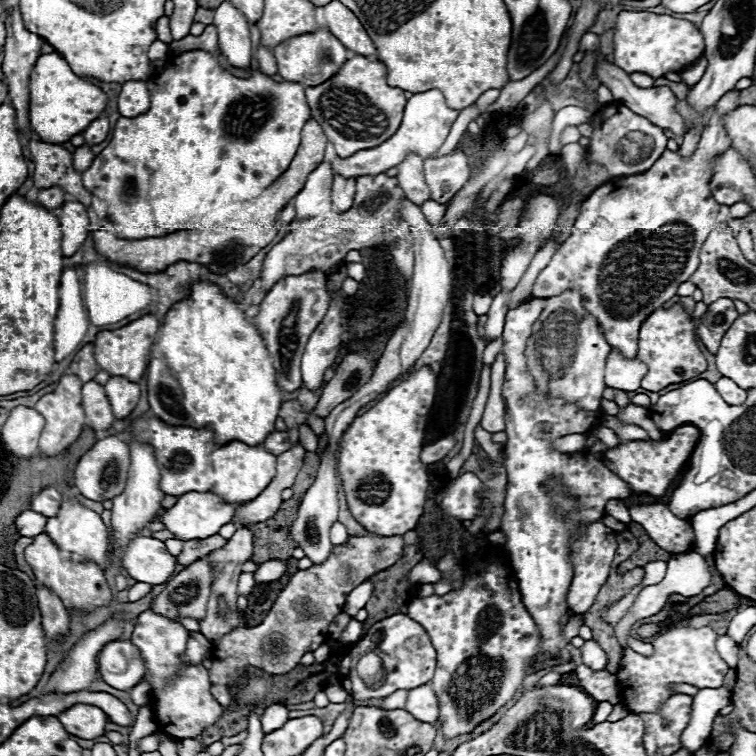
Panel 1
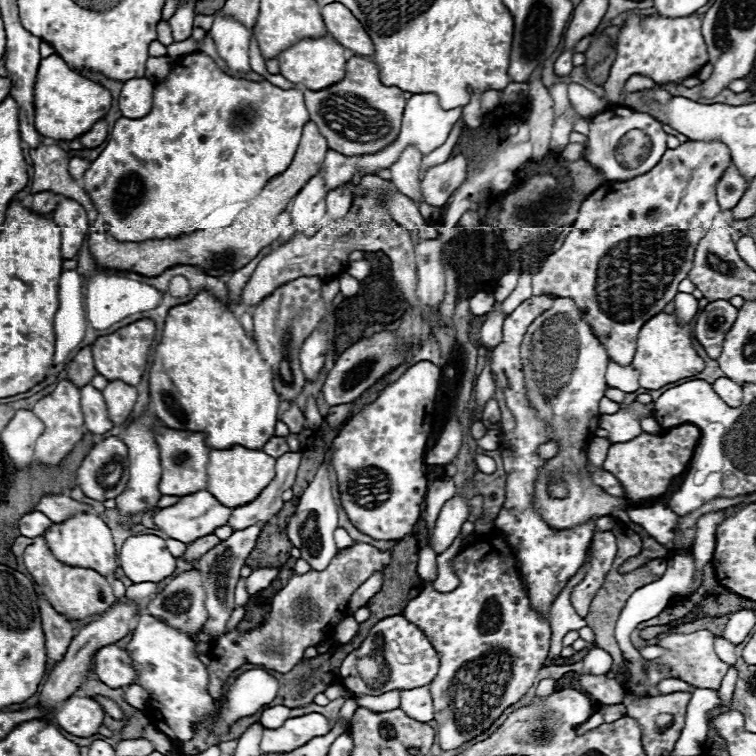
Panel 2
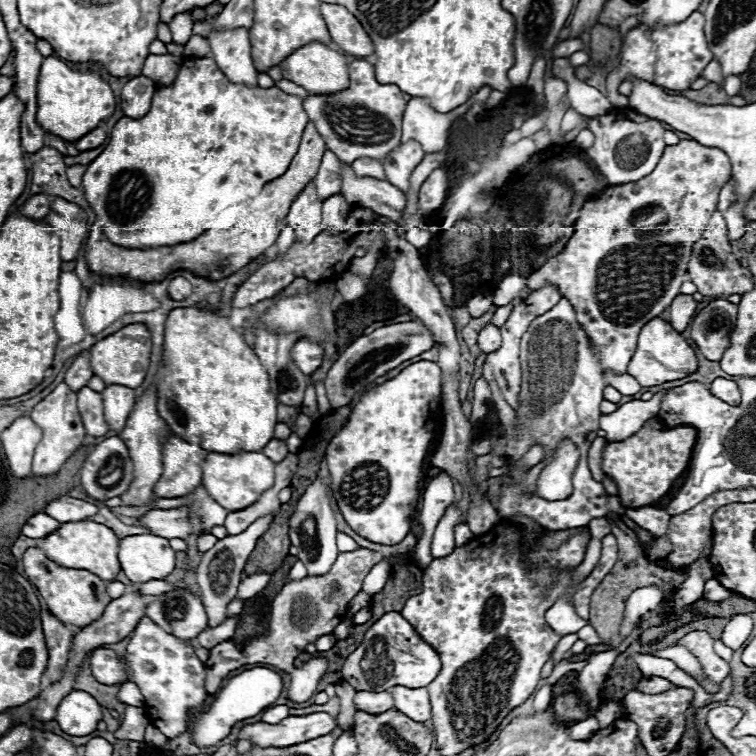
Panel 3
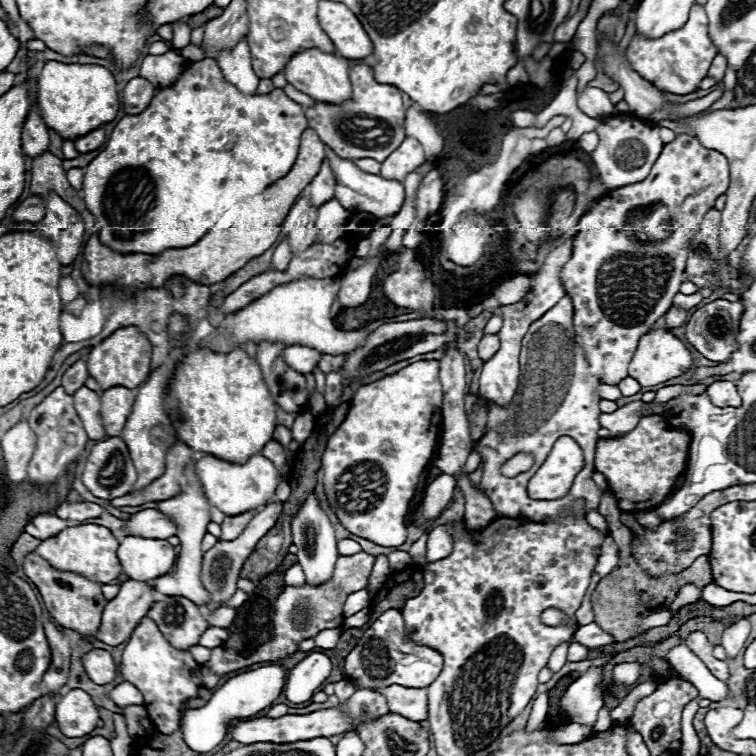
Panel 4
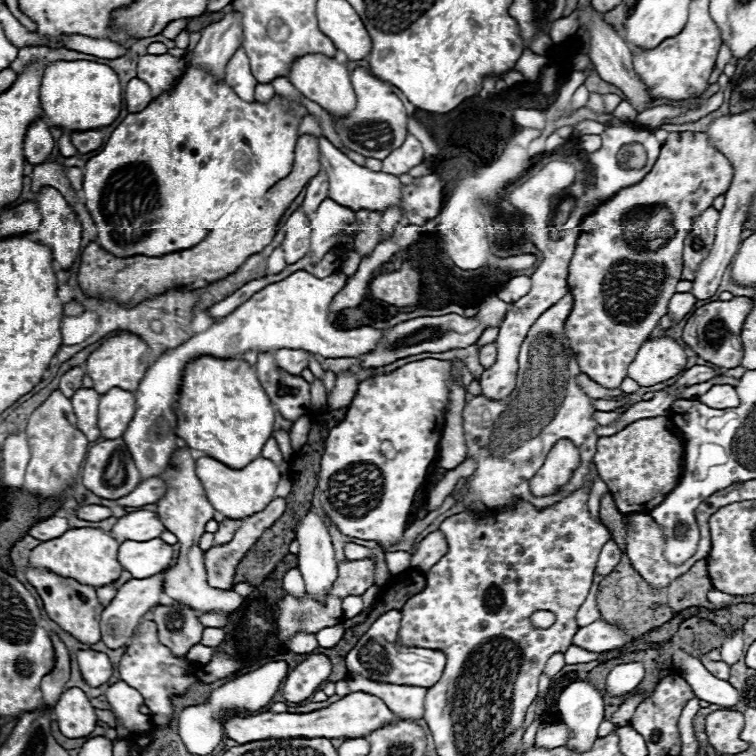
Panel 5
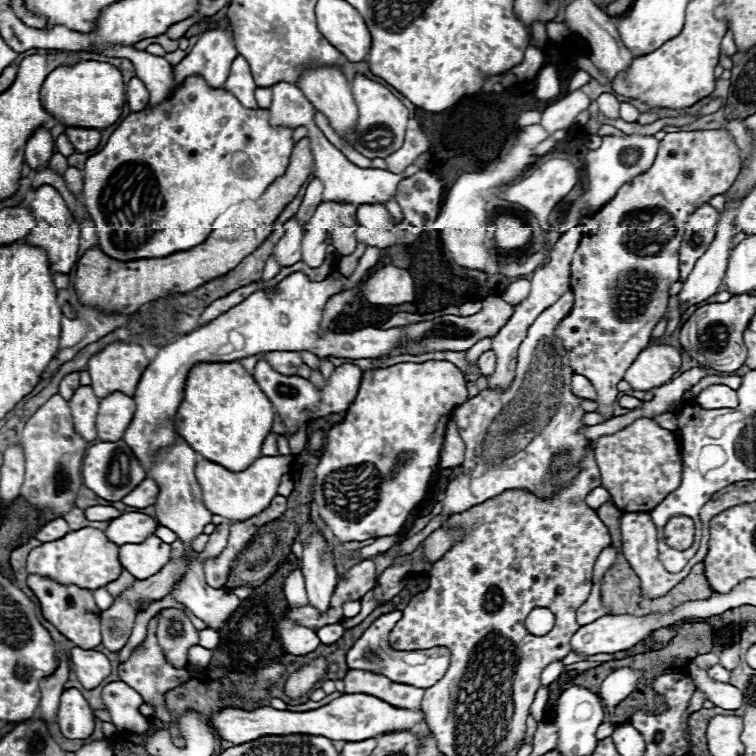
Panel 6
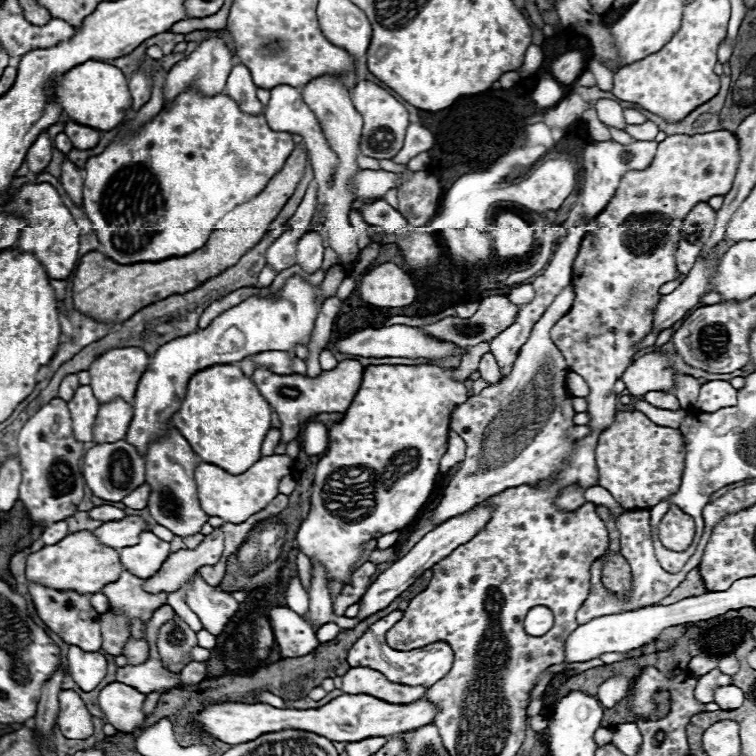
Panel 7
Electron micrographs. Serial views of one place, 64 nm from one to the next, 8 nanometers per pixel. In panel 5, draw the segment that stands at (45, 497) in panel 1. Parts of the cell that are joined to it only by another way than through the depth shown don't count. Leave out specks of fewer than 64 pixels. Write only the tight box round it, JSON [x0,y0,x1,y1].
[74,504,112,522]

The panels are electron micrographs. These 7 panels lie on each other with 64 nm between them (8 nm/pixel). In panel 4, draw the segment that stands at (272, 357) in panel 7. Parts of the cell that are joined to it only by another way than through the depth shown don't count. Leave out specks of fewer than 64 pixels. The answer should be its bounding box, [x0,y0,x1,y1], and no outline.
[284,344,322,374]

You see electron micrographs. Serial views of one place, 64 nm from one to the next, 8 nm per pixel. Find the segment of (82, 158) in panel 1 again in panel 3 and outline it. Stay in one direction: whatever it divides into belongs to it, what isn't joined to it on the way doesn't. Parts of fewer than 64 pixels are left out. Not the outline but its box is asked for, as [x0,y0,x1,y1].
[68,164,86,186]

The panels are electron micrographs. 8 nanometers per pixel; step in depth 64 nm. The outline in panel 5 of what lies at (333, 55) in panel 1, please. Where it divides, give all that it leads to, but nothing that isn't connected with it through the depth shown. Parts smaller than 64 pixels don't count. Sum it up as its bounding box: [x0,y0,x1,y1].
[288,54,356,116]

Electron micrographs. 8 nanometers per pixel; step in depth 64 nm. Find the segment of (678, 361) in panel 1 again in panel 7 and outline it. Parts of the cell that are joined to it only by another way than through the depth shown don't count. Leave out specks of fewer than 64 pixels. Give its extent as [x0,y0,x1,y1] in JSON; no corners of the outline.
[622,352,674,396]

